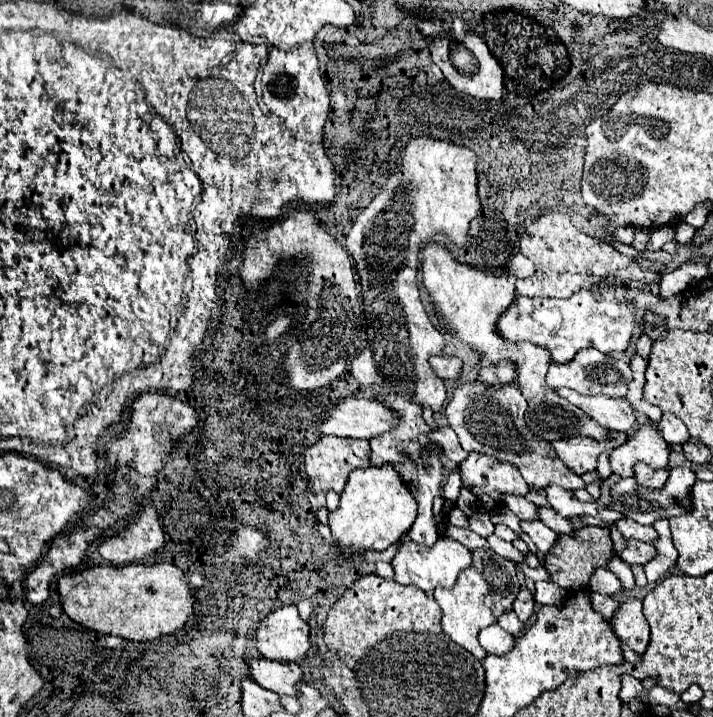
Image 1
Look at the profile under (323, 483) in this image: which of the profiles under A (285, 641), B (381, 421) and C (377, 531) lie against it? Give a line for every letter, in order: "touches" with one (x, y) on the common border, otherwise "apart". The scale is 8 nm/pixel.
A: apart
B: touches (346, 437)
C: touches (350, 474)

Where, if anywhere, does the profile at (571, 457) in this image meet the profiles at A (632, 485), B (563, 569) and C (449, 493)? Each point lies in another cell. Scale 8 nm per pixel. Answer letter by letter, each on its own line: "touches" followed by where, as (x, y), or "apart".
A: apart
B: apart
C: apart

